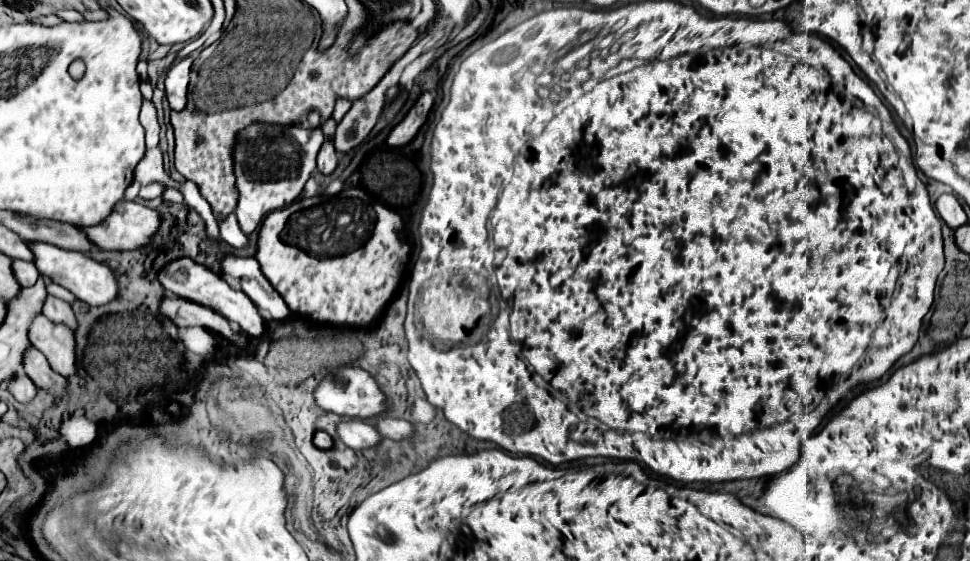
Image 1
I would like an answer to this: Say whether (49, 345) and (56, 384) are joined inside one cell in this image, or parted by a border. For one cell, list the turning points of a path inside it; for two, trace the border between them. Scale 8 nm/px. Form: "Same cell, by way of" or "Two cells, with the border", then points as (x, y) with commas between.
Two cells, with the border (31, 346), (36, 347), (36, 349), (39, 349), (44, 354), (51, 370), (67, 378)

